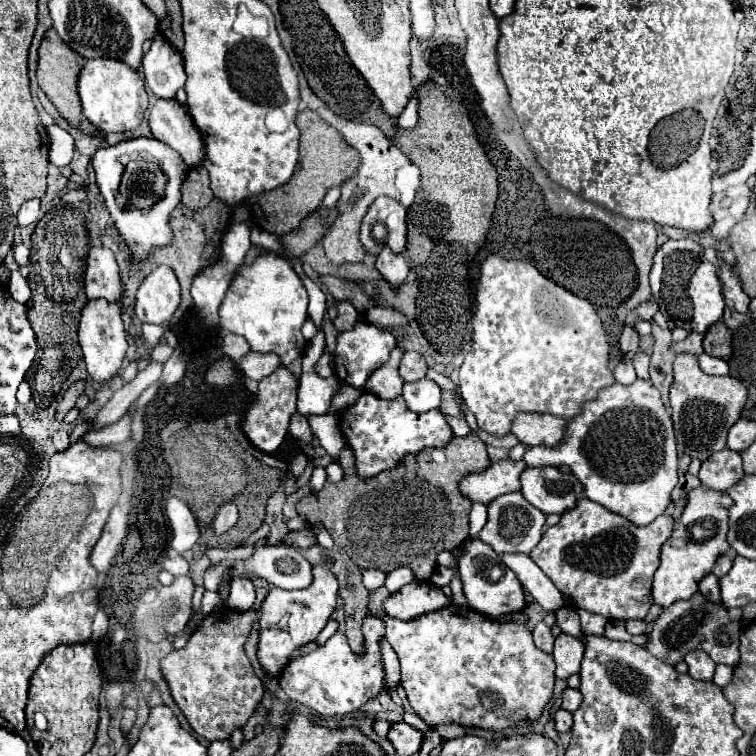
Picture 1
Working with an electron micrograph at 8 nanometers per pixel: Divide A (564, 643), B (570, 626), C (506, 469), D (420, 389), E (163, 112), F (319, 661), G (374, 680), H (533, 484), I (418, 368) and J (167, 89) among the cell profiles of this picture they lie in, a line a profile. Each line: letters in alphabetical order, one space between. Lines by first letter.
A
B
C
D
E
F G
H
I
J

